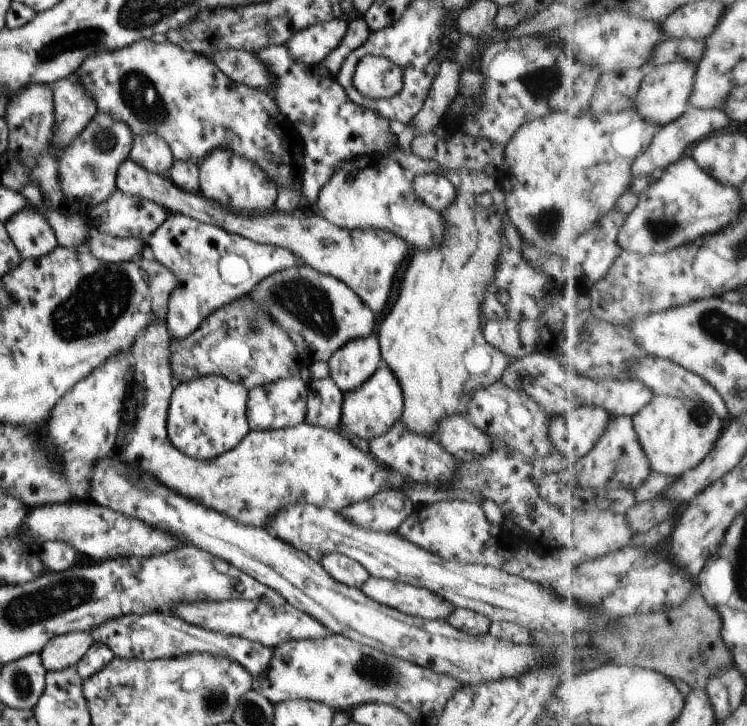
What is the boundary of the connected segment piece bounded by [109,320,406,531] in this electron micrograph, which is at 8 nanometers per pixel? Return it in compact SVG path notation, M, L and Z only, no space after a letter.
M156 320L136 338L130 354L136 368L136 420L132 424L120 426L118 440L110 458L126 464L135 464L142 470L145 479L154 476L162 486L174 490L174 494L182 494L210 510L216 510L222 516L232 518L234 522L264 528L270 531L270 522L274 514L286 510L290 504L308 503L330 510L340 511L354 502L362 502L378 494L380 490L402 490L406 483L401 474L386 466L373 454L364 454L358 450L344 436L335 430L321 426L310 426L306 421L296 426L269 431L251 431L238 446L232 450L213 458L212 460L198 460L180 452L170 441L167 432L168 407L174 392L175 383L170 372L170 338L164 320Z

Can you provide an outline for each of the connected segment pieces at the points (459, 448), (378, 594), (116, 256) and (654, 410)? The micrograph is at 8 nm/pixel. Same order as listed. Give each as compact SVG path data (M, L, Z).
M446 416L438 422L436 437L440 446L457 461L470 462L492 452L489 437L465 416Z
M369 576L360 589L368 598L413 617L446 620L456 610L442 596L402 582Z
M96 228L89 229L90 236L83 249L88 250L102 262L119 263L138 259L148 252L144 239L113 237L100 234Z
M655 395L634 420L653 470L676 478L697 469L709 457L725 433L727 423L708 402L666 395Z

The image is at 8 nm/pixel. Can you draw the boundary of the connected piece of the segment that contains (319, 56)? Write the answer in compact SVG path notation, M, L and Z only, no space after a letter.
M331 19L330 22L299 30L286 42L285 46L294 56L294 60L306 66L318 65L332 50L340 46L348 28L347 21L346 19Z

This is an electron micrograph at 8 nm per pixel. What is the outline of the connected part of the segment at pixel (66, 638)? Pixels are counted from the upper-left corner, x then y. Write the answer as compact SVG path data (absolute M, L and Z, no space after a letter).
M69 632L50 639L39 652L42 664L47 671L61 671L74 666L84 658L87 650L94 644L89 632Z

